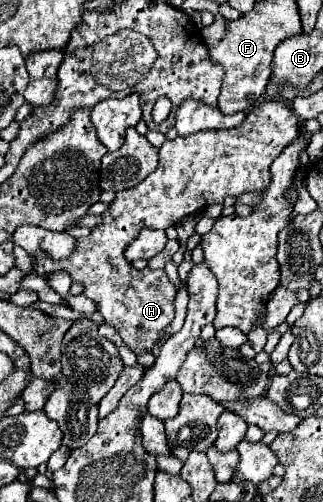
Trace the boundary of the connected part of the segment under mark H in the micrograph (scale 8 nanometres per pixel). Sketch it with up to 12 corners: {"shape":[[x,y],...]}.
{"shape":[[287,102],[231,130],[165,140],[65,260],[137,356],[175,318],[165,270],[125,248],[225,196],[265,190],[297,138]]}

